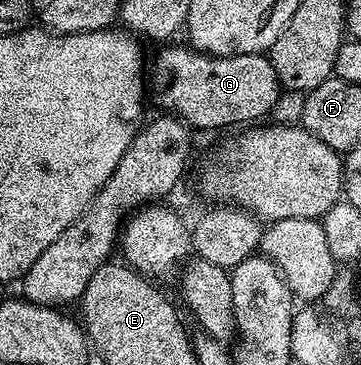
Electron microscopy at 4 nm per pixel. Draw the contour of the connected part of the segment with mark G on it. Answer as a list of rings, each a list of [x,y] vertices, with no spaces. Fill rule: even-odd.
[[[185,44],[173,45],[158,49],[161,51],[151,58],[151,65],[147,70],[147,94],[152,105],[154,102],[155,105],[162,106],[165,109],[162,111],[180,118],[194,131],[221,130],[224,126],[240,127],[242,124],[253,124],[264,119],[261,118],[264,114],[272,115],[273,105],[283,93],[283,87],[265,54],[232,54],[226,58],[214,58],[212,54],[200,53]]]

